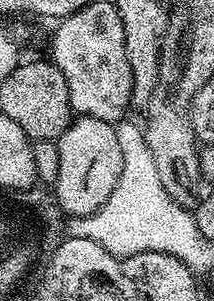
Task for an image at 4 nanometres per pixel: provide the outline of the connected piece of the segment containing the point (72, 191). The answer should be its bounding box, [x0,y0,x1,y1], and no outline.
[52,115,124,215]

